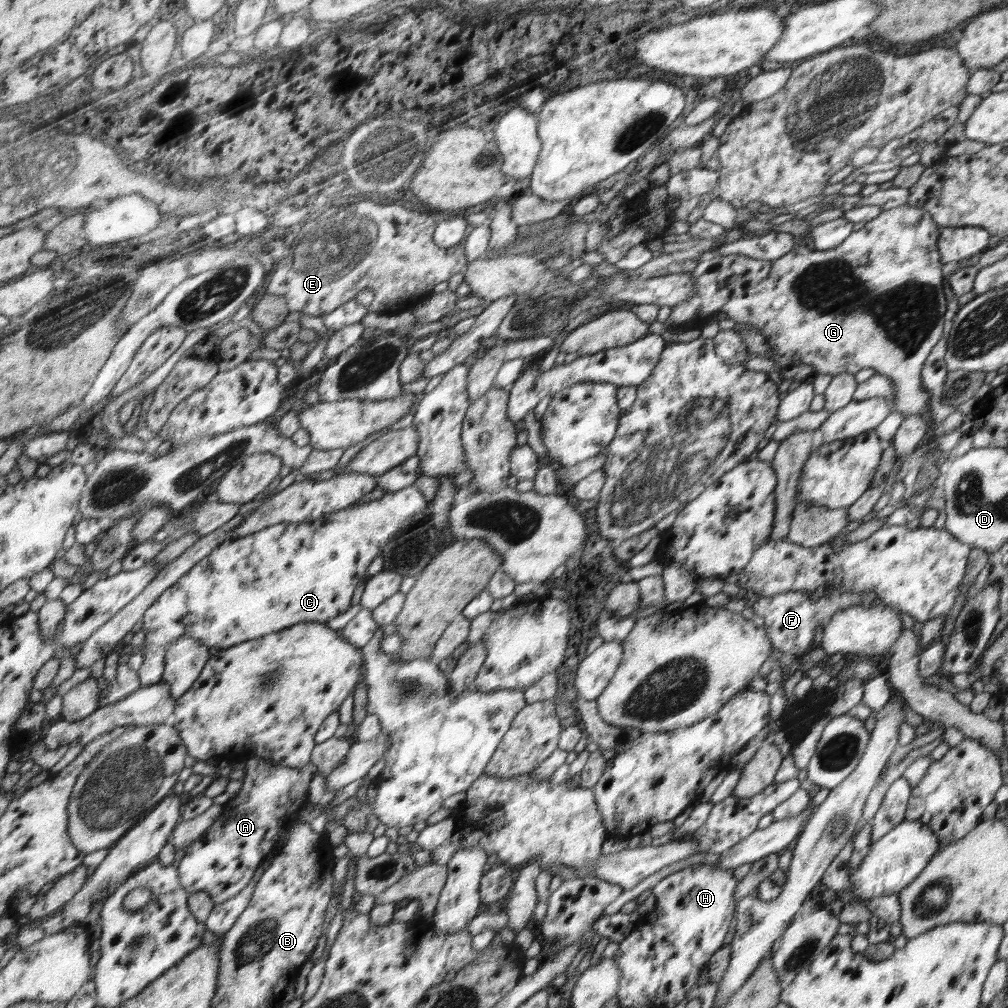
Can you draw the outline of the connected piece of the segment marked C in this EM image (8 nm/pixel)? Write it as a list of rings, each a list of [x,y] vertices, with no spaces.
[[[412,485],[398,492],[386,493],[381,499],[321,516],[320,519],[304,523],[280,523],[240,537],[237,541],[224,542],[159,596],[158,602],[145,613],[143,628],[147,630],[147,637],[141,652],[144,662],[139,670],[143,686],[164,682],[169,647],[183,636],[193,636],[210,648],[227,649],[298,623],[327,623],[342,614],[351,605],[354,586],[364,579],[366,568],[376,558],[376,554],[384,550],[388,538],[400,530],[402,522],[424,508],[424,496],[418,487]]]

